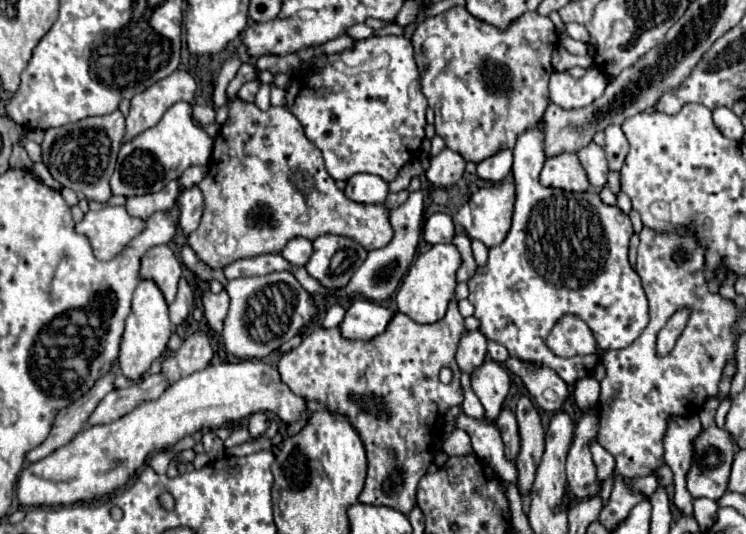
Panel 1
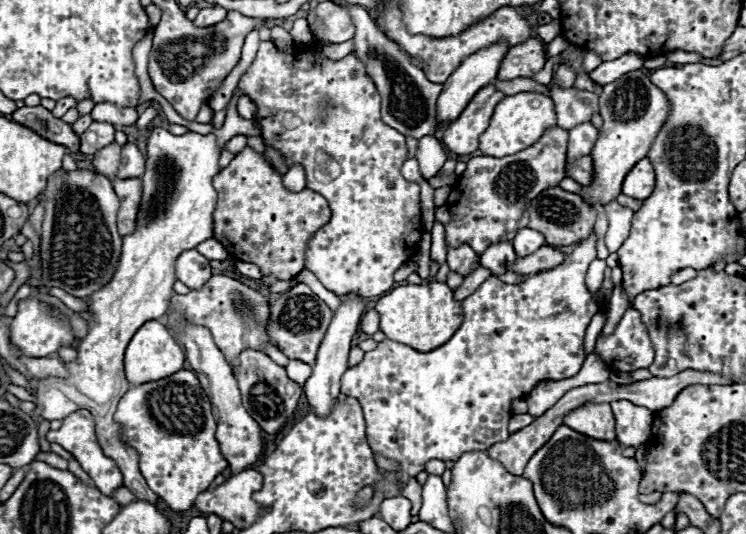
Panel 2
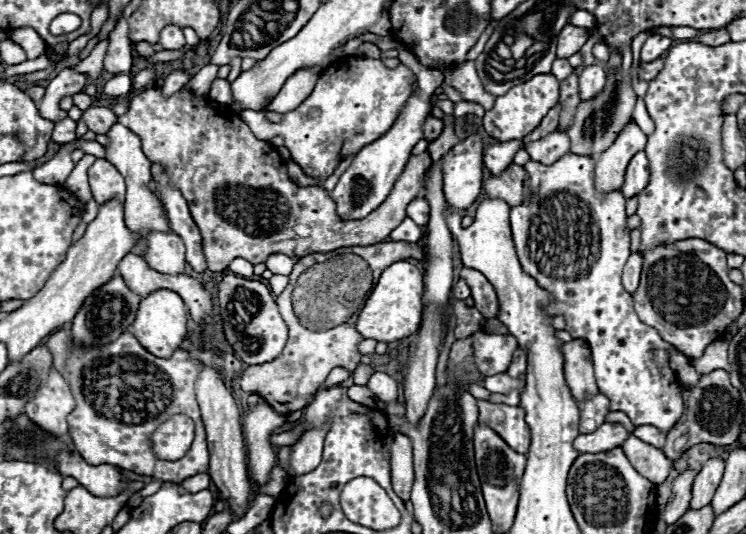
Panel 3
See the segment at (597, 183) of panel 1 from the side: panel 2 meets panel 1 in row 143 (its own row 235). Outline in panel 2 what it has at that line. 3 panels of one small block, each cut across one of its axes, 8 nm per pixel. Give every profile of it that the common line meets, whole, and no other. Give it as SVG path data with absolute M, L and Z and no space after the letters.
M594 234L578 242L566 262L552 270L538 272L522 284L504 284L496 276L490 276L462 302L464 322L444 346L432 352L418 352L400 342L384 340L376 350L366 352L358 366L346 370L342 376L342 392L360 402L366 418L366 440L374 456L390 458L400 466L396 472L378 468L384 480L380 480L374 490L384 492L384 498L398 496L402 486L426 468L426 462L456 462L466 452L488 450L492 444L508 440L512 400L526 398L530 390L544 380L572 378L580 370L586 358L584 334L590 318L600 310L584 284L584 276L592 260L596 260Z

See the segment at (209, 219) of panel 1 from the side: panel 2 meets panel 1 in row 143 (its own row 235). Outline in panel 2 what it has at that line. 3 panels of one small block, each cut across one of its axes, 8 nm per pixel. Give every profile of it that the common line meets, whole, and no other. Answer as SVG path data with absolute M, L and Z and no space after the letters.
M244 148L234 160L214 176L214 188L218 192L218 206L214 212L214 238L226 246L230 256L240 262L252 262L262 268L264 274L276 274L278 280L290 280L304 270L304 250L308 238L324 226L330 218L328 202L314 190L288 192L282 184L282 176L266 162L262 154L252 148Z

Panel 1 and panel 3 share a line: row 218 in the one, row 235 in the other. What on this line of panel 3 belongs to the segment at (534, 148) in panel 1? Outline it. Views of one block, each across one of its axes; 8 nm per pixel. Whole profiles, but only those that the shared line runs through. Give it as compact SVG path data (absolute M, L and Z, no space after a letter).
M570 152L550 166L528 160L524 164L524 170L528 174L526 186L530 188L530 198L528 202L510 208L512 236L524 272L536 278L536 282L548 292L550 282L552 286L556 286L556 300L546 306L546 312L552 316L562 316L566 320L566 330L572 334L572 338L584 338L590 344L596 382L600 392L610 398L610 410L624 412L634 422L634 426L648 424L656 426L660 432L670 432L670 428L678 422L684 410L676 374L668 366L670 344L664 342L652 326L646 326L638 320L634 312L634 300L620 282L622 268L630 256L630 230L626 226L628 216L624 210L624 194L620 190L608 194L596 192L596 160L592 160L590 156L578 156Z

